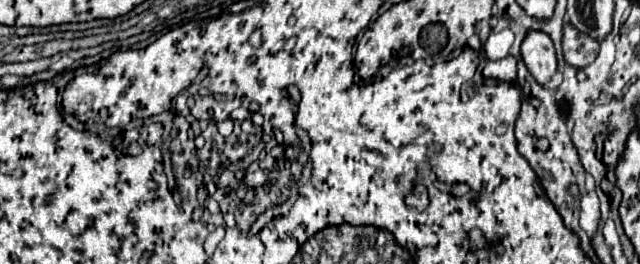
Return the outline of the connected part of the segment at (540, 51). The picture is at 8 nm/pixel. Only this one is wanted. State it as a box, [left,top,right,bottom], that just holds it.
[521,30,557,82]

